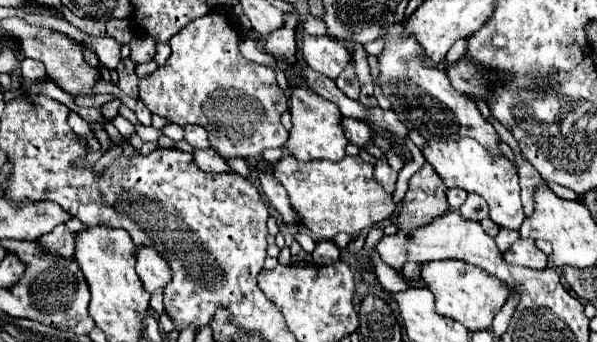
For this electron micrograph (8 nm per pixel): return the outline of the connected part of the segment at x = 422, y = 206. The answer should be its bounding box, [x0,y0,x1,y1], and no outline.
[397,165,447,227]

